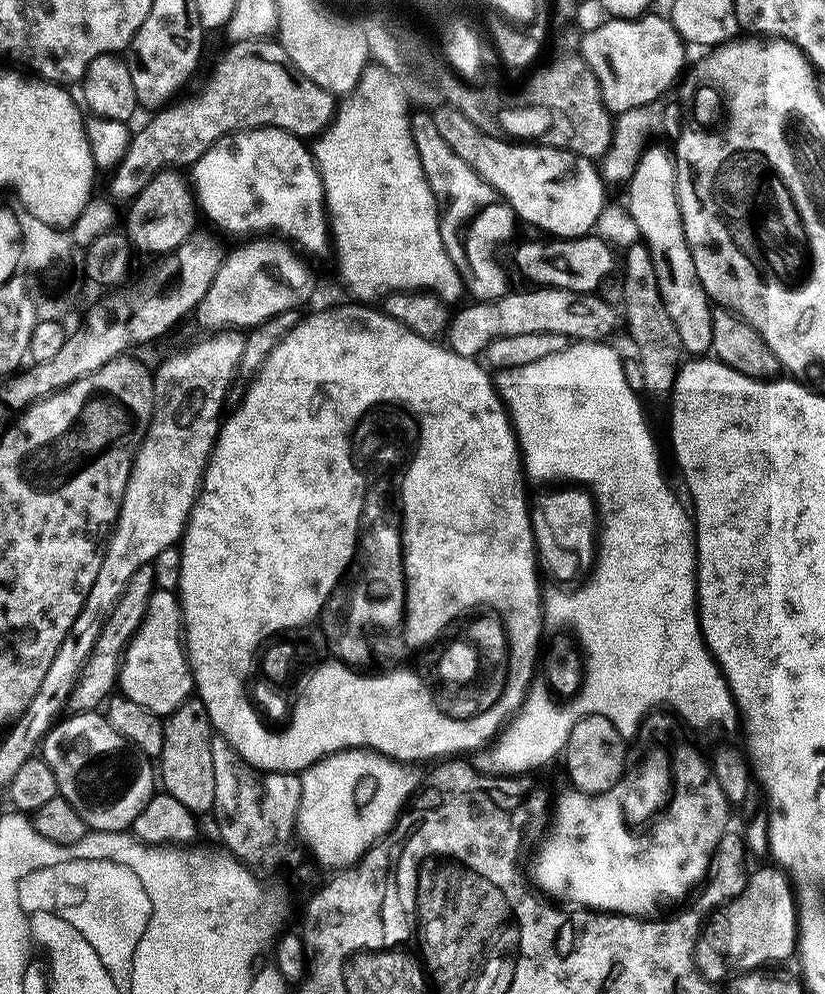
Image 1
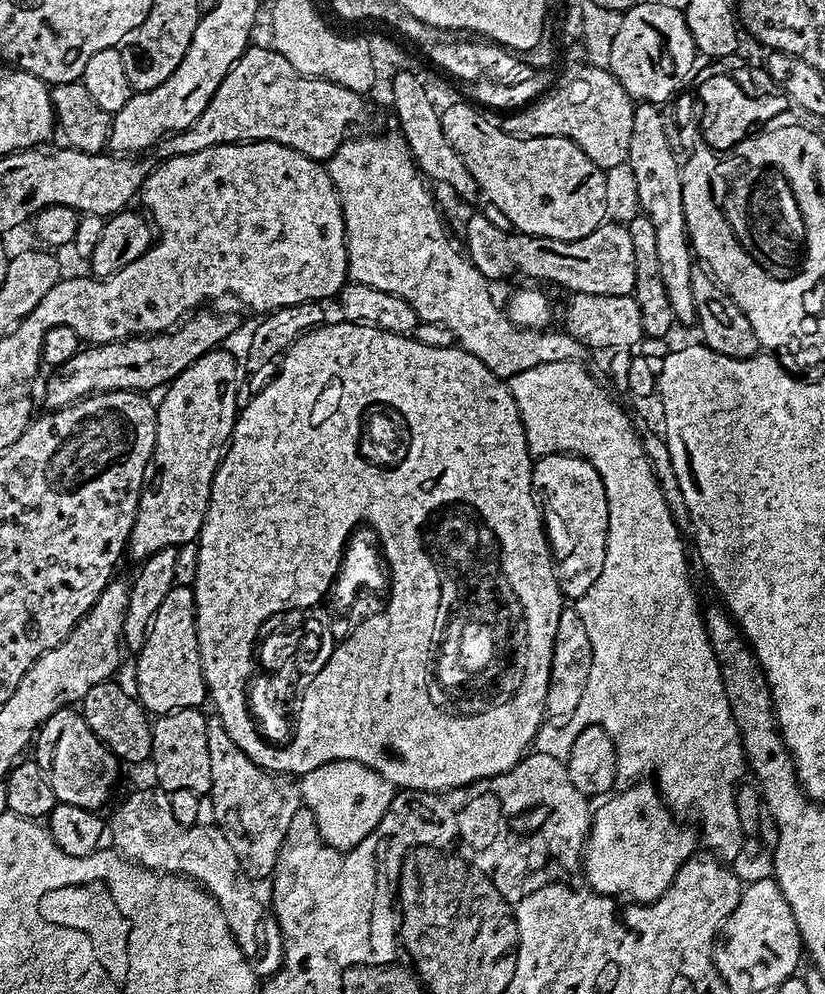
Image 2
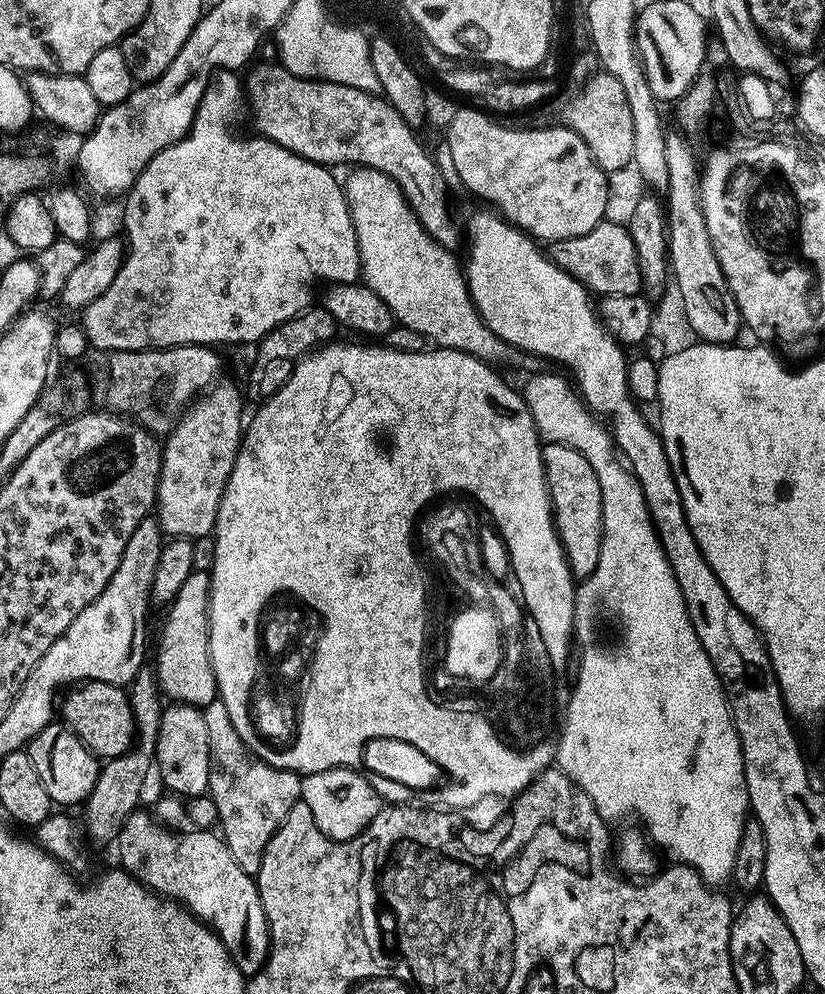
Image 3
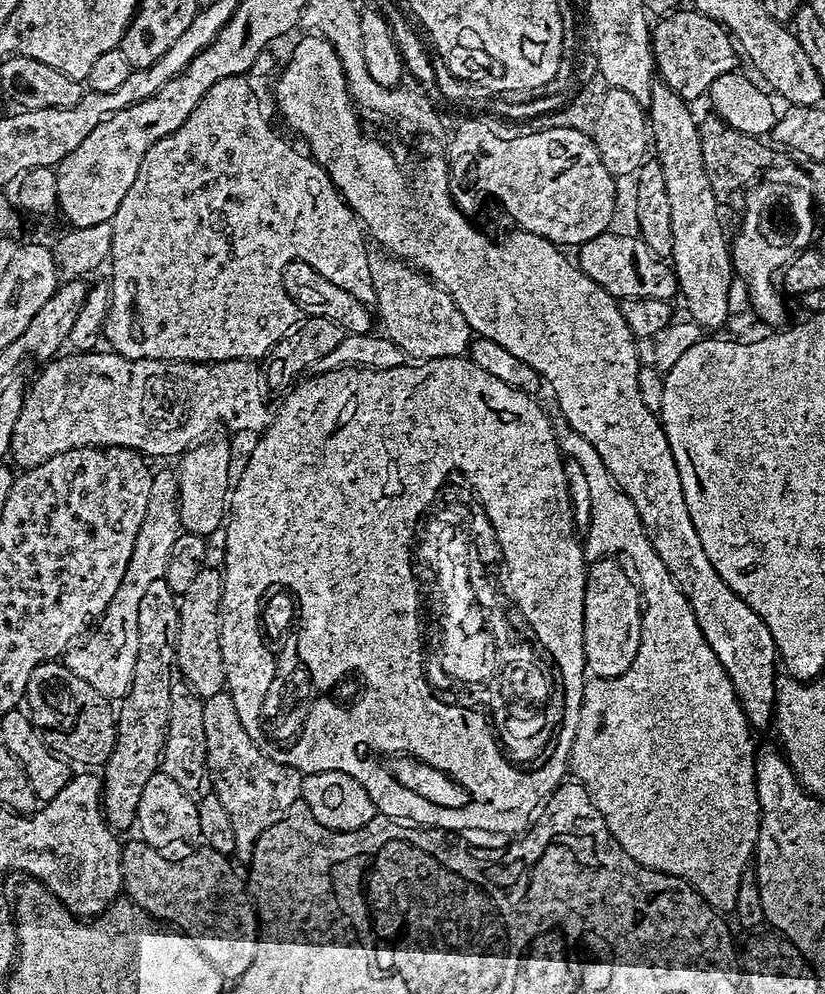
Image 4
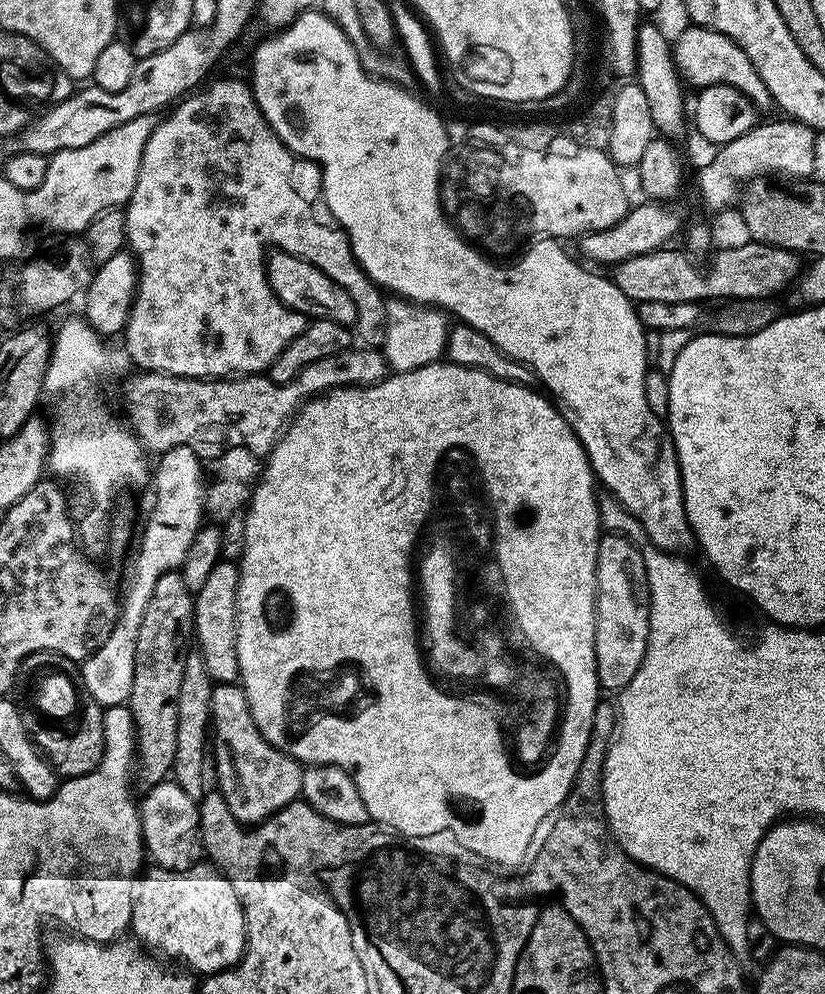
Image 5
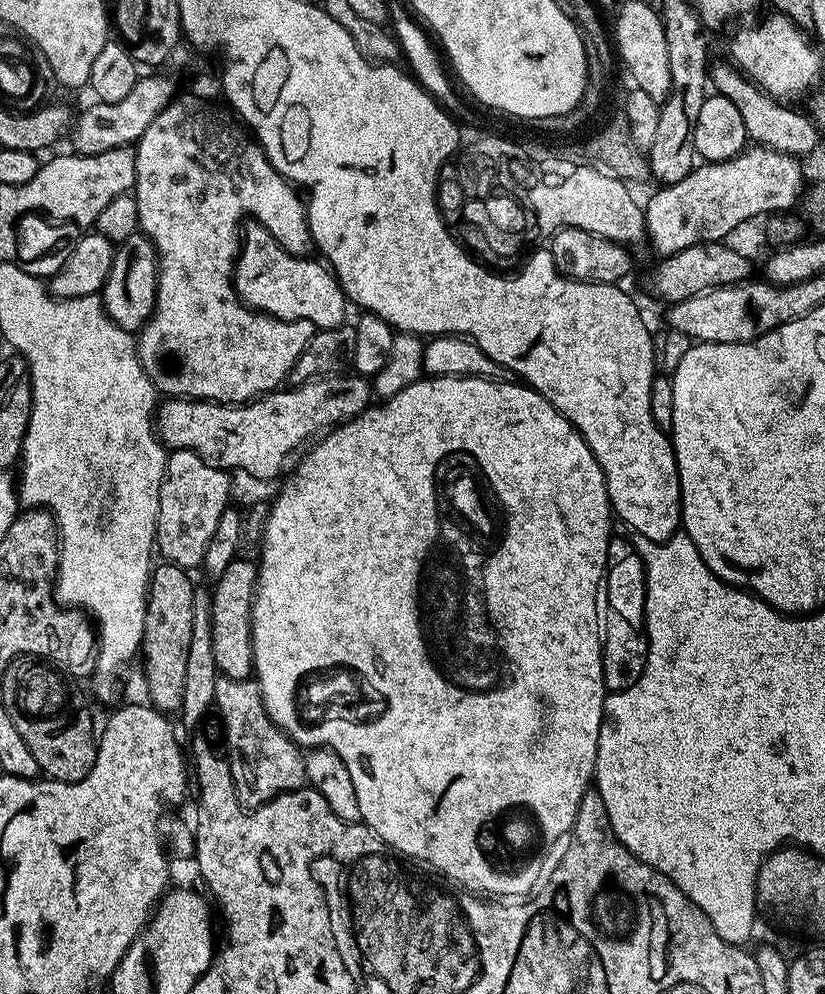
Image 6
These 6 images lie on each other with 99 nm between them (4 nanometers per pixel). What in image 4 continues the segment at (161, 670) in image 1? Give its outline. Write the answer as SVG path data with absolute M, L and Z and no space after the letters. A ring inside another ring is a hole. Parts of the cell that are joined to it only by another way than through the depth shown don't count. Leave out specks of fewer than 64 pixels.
M205 567L202 570L198 570L198 575L194 577L194 583L179 597L180 629L178 630L178 642L176 643L175 667L178 669L179 675L182 677L184 683L189 685L201 700L223 692L226 688L224 682L226 670L222 662L222 646L220 645L220 603L223 597L223 571L219 568L210 569Z

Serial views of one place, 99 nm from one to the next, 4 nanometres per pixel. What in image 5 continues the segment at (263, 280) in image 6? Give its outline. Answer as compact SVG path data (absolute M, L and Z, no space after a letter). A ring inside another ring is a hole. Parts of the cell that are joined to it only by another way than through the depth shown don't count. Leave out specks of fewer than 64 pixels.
M276 250L267 257L266 267L268 281L276 297L292 311L299 312L301 317L333 320L345 326L355 325L354 298L350 298L350 294L342 290L338 282L334 282L325 272L315 268L309 260Z

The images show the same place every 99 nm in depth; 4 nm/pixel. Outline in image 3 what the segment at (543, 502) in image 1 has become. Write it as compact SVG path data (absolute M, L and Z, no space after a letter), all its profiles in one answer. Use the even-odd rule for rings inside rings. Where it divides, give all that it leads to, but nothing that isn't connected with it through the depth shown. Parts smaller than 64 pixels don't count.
M545 443L543 464L549 495L552 497L553 517L568 565L575 579L588 579L597 569L601 540L604 537L602 494L597 475L585 455L565 444Z

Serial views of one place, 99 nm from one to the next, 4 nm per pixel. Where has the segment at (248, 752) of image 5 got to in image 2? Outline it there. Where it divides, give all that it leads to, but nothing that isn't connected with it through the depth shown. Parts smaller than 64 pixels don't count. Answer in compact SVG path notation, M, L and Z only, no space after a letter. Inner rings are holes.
M215 714L208 716L206 743L210 749L210 801L212 800L212 816L216 819L213 820L215 827L220 828L222 834L226 834L226 842L230 842L234 858L238 858L238 866L244 875L253 882L264 879L267 881L276 871L278 854L290 830L290 822L302 806L301 785L291 775L269 772L267 768L258 766L249 756L242 754L242 750L234 746L234 738L226 734L219 716Z

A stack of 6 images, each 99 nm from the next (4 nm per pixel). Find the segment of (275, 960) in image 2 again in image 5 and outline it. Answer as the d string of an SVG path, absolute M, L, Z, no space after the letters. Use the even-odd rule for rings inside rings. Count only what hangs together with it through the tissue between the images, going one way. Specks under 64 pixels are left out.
M197 863L187 871L157 866L141 871L132 885L130 932L149 953L169 956L164 957L169 961L181 960L193 973L211 974L240 963L248 935L234 886L223 872L204 864Z

